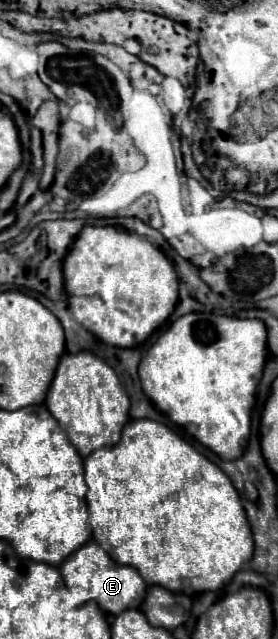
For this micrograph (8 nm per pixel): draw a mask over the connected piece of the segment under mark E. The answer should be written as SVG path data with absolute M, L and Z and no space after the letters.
M88 541L76 553L72 553L60 565L60 573L64 575L68 587L84 587L90 593L90 599L94 599L102 611L112 615L118 615L124 609L140 609L146 597L146 583L140 573L136 573L132 567L116 565L116 561L112 561L108 553L104 553L104 549L100 549L100 545L94 541Z

